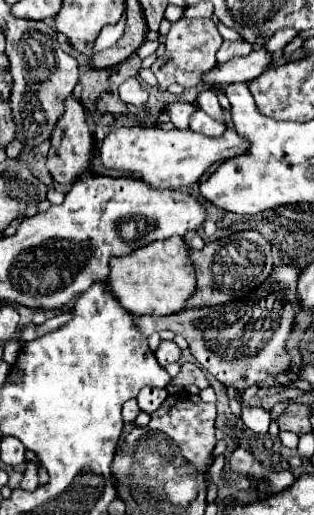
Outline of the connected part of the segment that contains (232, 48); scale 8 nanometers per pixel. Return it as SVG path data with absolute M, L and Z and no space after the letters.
M223 41L221 49L217 51L217 63L225 63L233 57L247 55L249 51L251 51L251 45L247 45L247 41Z

